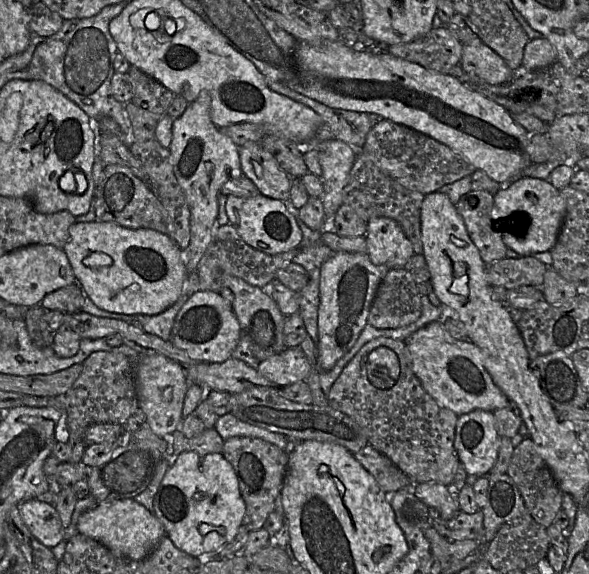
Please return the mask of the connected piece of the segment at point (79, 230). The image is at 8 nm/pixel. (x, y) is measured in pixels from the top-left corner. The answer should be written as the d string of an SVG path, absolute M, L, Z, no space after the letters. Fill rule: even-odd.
M75 222L69 227L69 240L62 250L67 255L76 280L82 285L88 297L98 308L108 312L120 314L157 315L169 308L179 299L184 281L188 275L186 267L182 261L182 250L167 234L148 228L131 229L118 225L114 222Z

